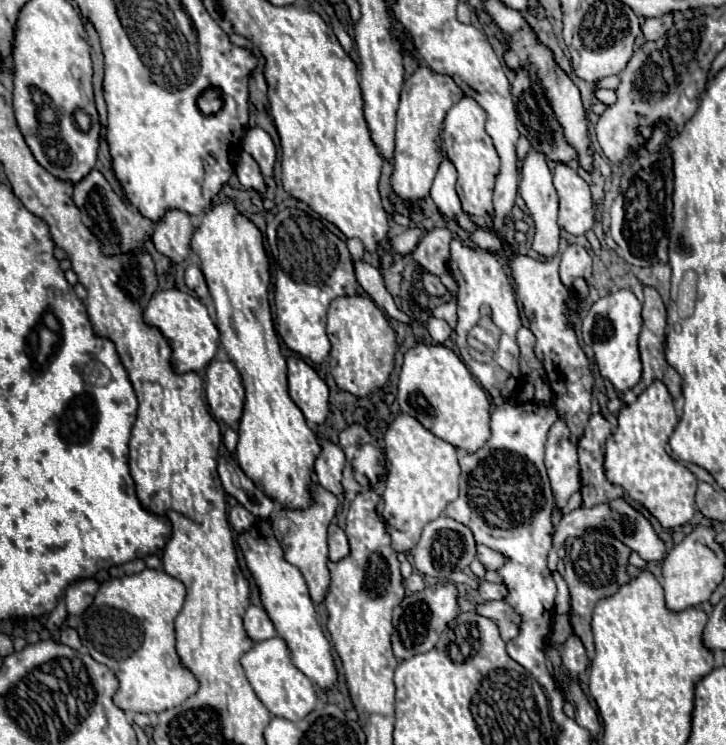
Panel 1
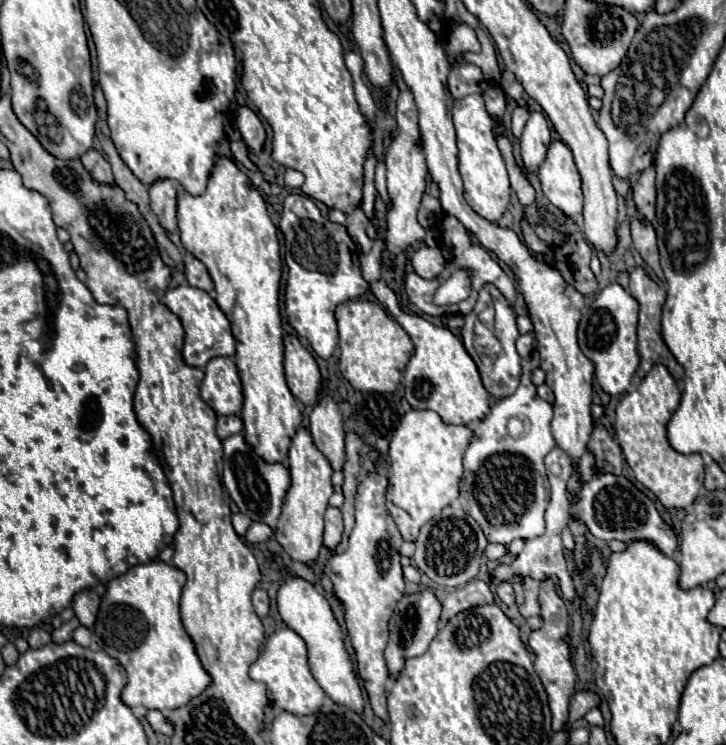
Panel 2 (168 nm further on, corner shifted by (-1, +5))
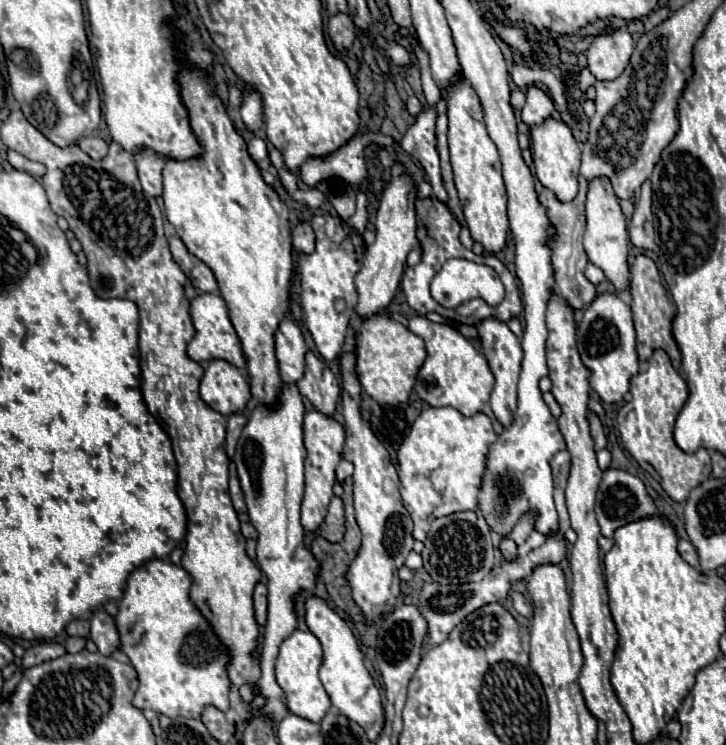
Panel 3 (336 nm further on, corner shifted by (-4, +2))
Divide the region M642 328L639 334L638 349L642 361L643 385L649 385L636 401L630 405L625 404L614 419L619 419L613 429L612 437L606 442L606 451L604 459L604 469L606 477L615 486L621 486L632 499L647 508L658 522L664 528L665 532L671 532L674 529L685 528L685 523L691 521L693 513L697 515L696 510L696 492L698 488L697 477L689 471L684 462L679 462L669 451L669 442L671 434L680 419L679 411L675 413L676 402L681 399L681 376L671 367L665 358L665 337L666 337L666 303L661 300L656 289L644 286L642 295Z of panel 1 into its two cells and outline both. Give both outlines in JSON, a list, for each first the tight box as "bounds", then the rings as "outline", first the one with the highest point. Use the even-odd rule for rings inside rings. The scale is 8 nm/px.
[{"bounds":[638,286,681,402],"outline":[[[644,286],[642,295],[642,328],[639,334],[638,349],[640,351],[640,358],[642,361],[642,377],[643,385],[651,385],[655,380],[664,383],[667,389],[677,402],[681,399],[681,376],[671,367],[665,358],[665,337],[666,337],[666,303],[661,300],[656,289],[653,287]]]},{"bounds":[604,380,698,532],"outline":[[[655,380],[649,387],[646,387],[636,401],[630,405],[625,404],[614,419],[619,419],[613,429],[612,437],[606,442],[606,451],[604,459],[604,469],[606,477],[615,486],[621,486],[632,499],[647,508],[658,522],[664,528],[665,532],[671,532],[674,529],[685,528],[685,523],[691,521],[693,513],[697,515],[696,510],[696,492],[698,488],[697,477],[689,471],[684,462],[679,462],[669,451],[669,442],[671,434],[680,419],[679,411],[675,413],[676,402],[671,397],[667,386],[664,383]]]}]

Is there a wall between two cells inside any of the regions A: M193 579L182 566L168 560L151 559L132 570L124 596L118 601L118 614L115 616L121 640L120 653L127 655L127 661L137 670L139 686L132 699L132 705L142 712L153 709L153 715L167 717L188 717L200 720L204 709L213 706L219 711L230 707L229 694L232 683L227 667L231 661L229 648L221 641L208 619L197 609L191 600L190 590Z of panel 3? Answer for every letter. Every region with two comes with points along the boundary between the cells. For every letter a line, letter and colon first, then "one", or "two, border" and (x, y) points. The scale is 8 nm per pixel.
A: one

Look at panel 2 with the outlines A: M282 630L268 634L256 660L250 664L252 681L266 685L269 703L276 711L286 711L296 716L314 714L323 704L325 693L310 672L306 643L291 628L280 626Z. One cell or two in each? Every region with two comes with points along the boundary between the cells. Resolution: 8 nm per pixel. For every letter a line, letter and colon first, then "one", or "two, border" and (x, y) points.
A: one

